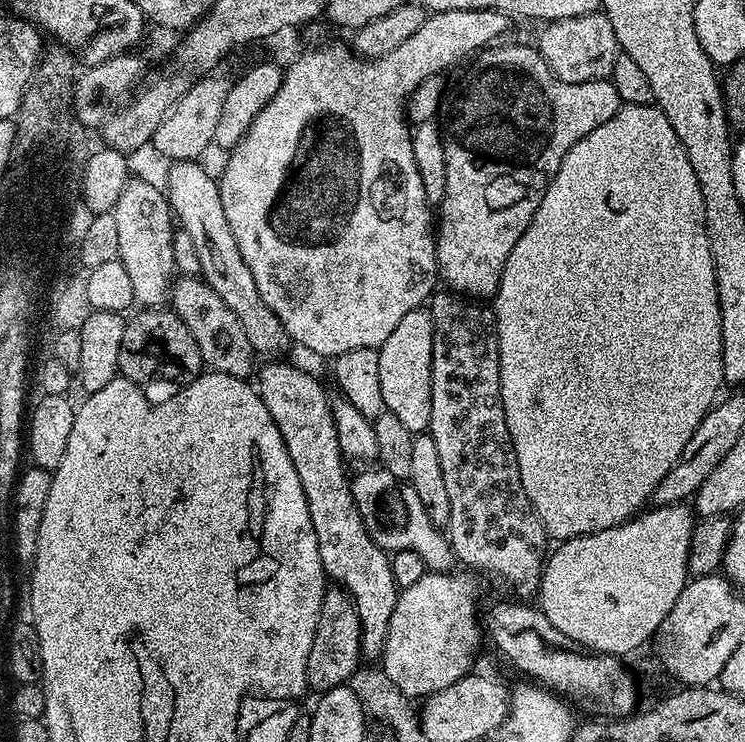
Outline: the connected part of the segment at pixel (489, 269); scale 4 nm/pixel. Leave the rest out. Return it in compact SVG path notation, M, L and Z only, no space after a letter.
M503 44L483 49L471 61L471 63L473 62L472 69L465 74L464 81L456 88L456 93L453 96L451 93L447 97L448 125L445 123L442 128L444 149L446 150L446 194L438 206L438 223L434 228L436 233L436 270L439 279L443 283L445 280L449 284L445 285L453 293L464 298L475 298L480 302L487 301L484 300L487 296L488 299L495 297L500 285L500 275L506 266L506 258L510 258L510 250L514 250L514 242L518 242L518 238L522 238L526 226L530 226L530 222L534 218L534 210L538 210L538 206L542 202L542 194L546 194L554 174L558 174L558 166L562 166L562 158L570 150L570 146L574 146L574 142L586 138L586 134L590 134L590 130L598 130L598 126L602 126L602 122L614 118L614 114L622 106L618 90L614 90L611 79L591 80L581 84L562 82L562 78L555 76L550 70L550 66L546 66L546 62L535 47L527 48L524 44Z

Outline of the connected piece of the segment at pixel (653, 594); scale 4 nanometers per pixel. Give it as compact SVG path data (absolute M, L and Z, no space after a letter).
M687 503L651 510L641 511L617 528L563 541L557 547L560 549L547 557L540 574L538 607L573 645L597 654L620 654L623 648L640 648L655 637L666 614L670 614L670 606L678 602L678 594L690 579L688 551L694 512Z

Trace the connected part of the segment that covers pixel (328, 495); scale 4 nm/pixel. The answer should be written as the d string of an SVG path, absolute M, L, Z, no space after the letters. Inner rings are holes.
M276 362L265 363L268 365L261 370L258 391L286 442L287 463L291 471L298 474L298 482L302 482L325 577L352 598L360 619L361 653L365 657L379 657L384 651L390 616L394 614L398 595L389 553L372 541L356 509L350 472L344 469L346 461L334 430L329 393L324 393L323 386L310 373L292 364L272 363Z

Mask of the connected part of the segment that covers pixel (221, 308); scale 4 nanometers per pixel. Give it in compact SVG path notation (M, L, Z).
M181 275L170 289L170 307L180 315L182 322L186 322L186 330L194 334L194 342L198 342L198 350L202 350L204 363L211 371L237 376L239 380L251 377L254 353L250 338L242 331L242 322L234 318L234 310L214 294L203 278Z

